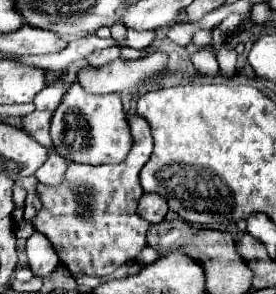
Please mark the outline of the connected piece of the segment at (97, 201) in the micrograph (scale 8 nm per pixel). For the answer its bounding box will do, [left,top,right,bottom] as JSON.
[32,115,152,277]

